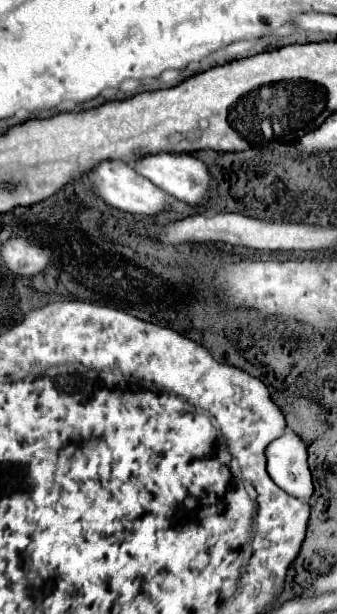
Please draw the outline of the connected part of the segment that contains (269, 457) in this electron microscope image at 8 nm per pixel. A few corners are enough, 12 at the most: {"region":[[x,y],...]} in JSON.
{"region":[[292,430],[266,448],[270,478],[308,500],[306,444]]}

